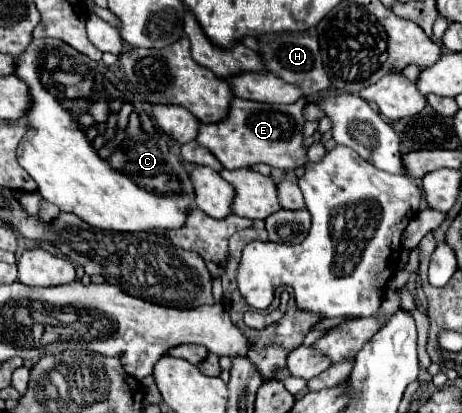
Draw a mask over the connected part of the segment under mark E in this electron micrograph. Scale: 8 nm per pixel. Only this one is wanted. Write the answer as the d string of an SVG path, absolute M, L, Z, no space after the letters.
M233 98L229 114L225 120L215 124L199 124L197 144L205 146L225 168L249 168L257 162L265 162L273 168L295 170L305 164L303 150L303 116L301 110L307 104L305 98L299 98L293 104L265 104L243 98Z

